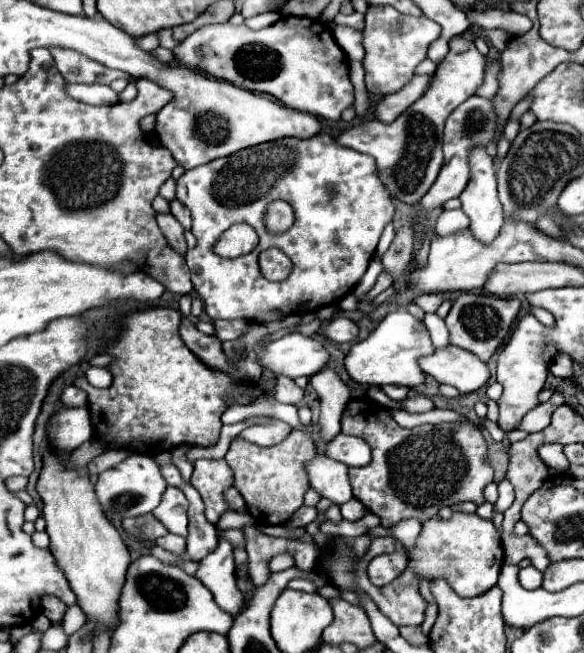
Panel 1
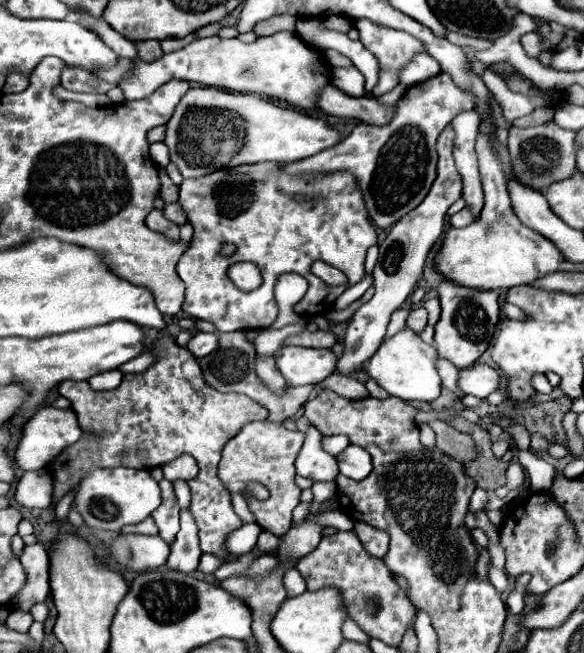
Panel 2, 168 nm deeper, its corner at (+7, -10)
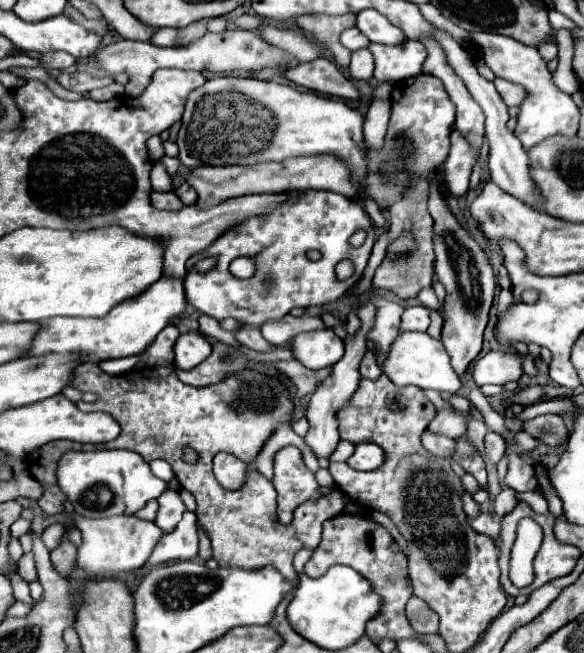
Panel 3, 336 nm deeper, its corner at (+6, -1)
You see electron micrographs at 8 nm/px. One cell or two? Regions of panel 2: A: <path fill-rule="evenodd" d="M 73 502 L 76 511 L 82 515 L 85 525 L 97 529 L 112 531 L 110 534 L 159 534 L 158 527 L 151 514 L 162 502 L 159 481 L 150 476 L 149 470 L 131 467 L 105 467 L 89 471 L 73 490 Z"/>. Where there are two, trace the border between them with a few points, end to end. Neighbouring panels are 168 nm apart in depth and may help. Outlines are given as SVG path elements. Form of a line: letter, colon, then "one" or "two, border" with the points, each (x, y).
A: two, border (150, 516), (139, 522), (126, 525), (121, 531)

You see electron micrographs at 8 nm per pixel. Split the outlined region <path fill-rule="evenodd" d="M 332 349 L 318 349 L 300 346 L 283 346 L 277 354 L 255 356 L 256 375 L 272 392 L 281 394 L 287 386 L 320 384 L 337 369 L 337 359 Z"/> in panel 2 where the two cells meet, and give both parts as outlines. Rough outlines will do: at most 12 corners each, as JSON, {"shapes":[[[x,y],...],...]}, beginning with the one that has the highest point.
{"shapes":[[[283,346],[287,386],[320,384],[337,369],[332,349]],[[275,354],[256,355],[256,375],[272,392],[287,383],[276,366]]]}

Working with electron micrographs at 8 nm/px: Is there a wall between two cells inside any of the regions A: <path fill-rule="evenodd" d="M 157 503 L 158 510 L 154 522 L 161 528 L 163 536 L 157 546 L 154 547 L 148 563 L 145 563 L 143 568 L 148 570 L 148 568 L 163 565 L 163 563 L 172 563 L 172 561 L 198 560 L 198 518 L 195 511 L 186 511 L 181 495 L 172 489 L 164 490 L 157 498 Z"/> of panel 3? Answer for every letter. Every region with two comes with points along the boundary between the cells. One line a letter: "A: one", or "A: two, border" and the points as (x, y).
A: two, border (186, 511), (173, 529), (163, 533)

